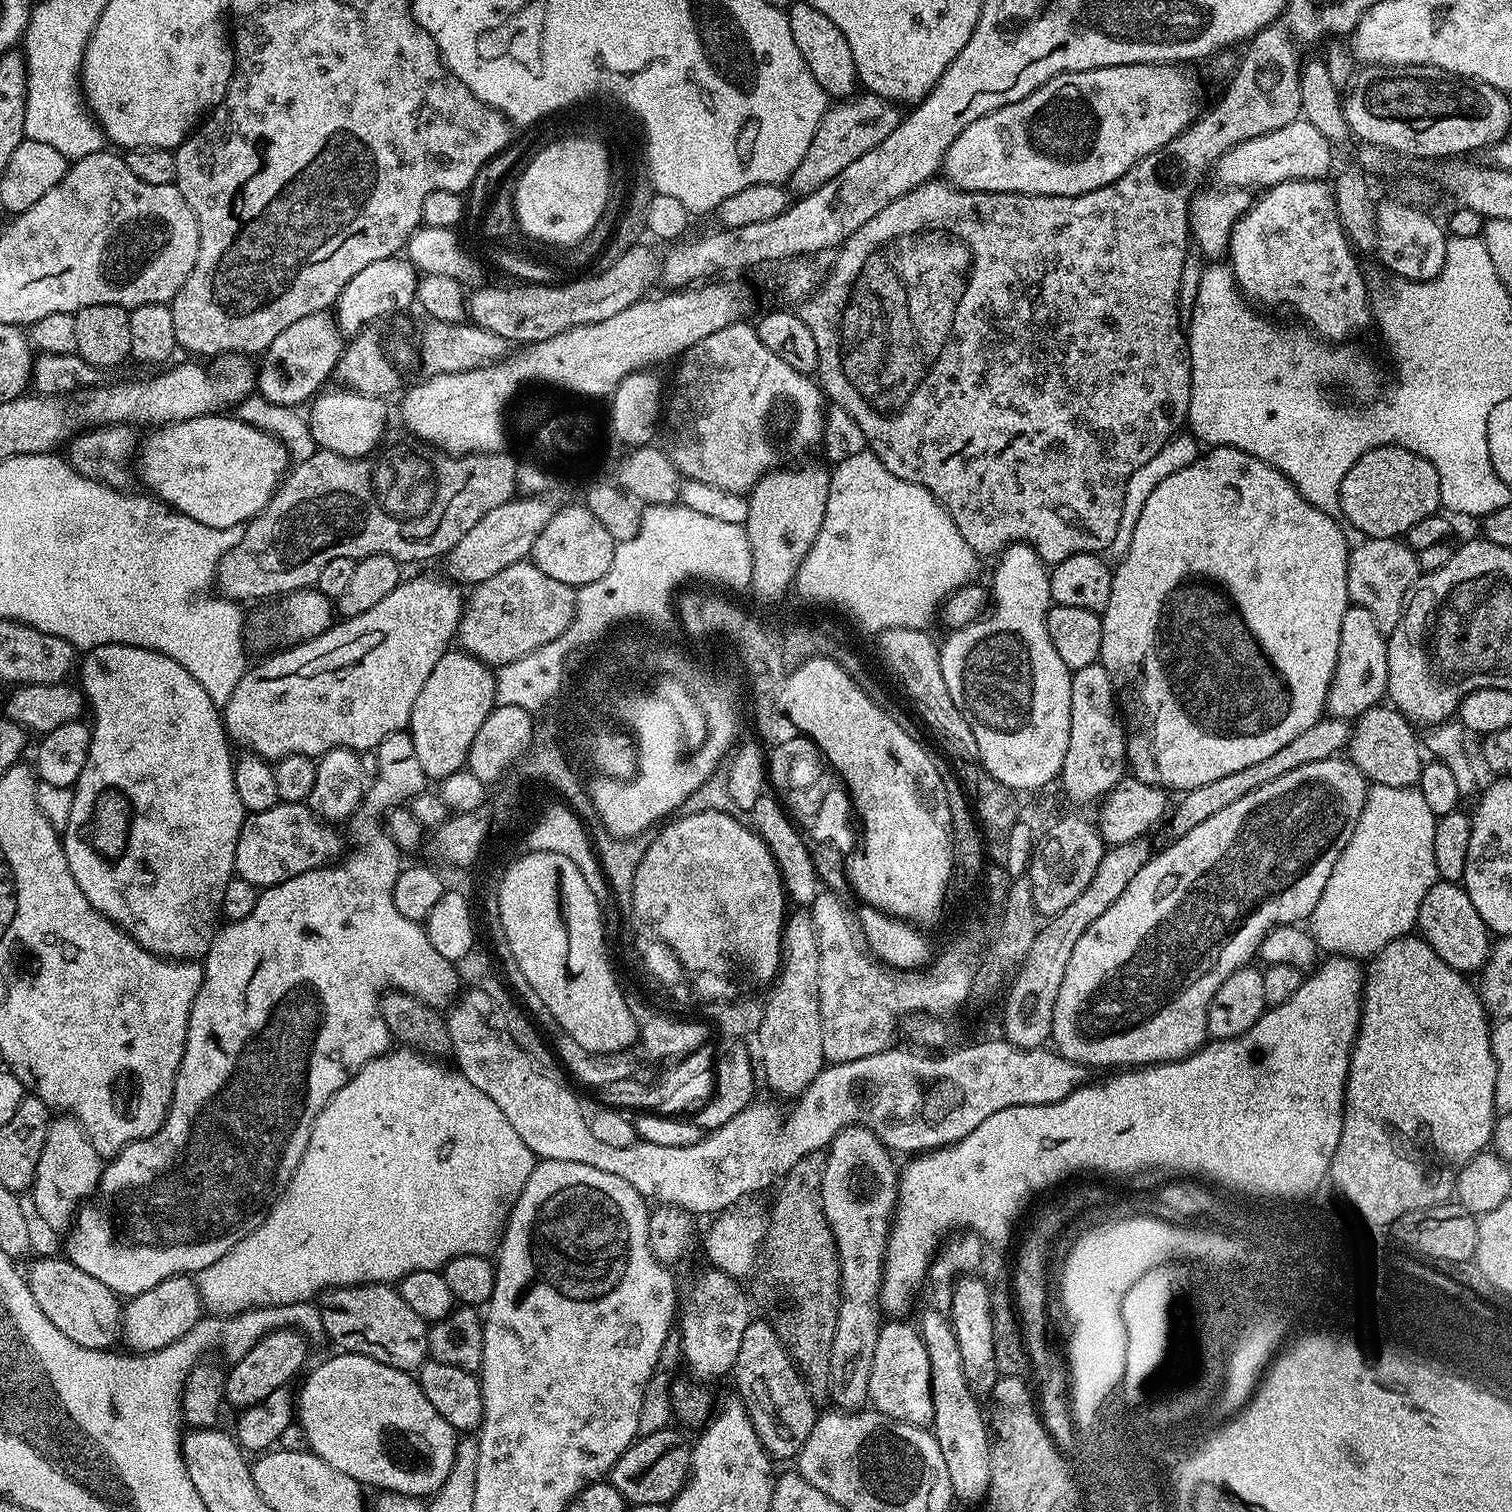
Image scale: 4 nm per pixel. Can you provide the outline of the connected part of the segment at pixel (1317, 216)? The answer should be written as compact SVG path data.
M1291 180L1261 191L1253 199L1252 207L1233 226L1226 260L1245 301L1261 304L1264 308L1289 308L1294 315L1305 320L1303 323L1319 339L1348 342L1367 324L1369 327L1374 317L1370 292L1368 296L1364 276L1356 265L1357 253L1344 235L1344 227L1336 213L1336 196L1326 185L1324 180Z

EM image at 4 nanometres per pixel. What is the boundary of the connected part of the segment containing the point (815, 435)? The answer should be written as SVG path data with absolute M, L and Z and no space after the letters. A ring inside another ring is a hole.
M737 322L726 326L722 330L717 330L715 334L710 334L706 338L702 338L702 342L698 342L694 346L690 346L679 357L680 365L676 368L676 373L672 376L672 393L667 393L666 407L663 409L662 424L668 427L668 445L666 451L672 458L672 465L681 477L697 480L700 484L713 484L716 488L721 488L724 492L744 492L747 493L759 480L767 474L767 472L775 472L781 466L787 465L795 456L804 456L812 447L821 443L822 437L826 431L824 425L824 412L820 409L820 400L822 401L822 389L815 379L809 378L807 375L800 373L796 369L792 369L772 353L759 340L755 327L750 323Z

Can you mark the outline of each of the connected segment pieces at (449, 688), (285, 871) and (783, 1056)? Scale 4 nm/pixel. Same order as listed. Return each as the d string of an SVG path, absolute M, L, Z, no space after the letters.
M457 651L445 652L434 666L412 711L410 735L418 763L429 781L441 782L467 765L471 742L496 704L493 669L468 651Z
M283 802L270 806L270 810L253 812L244 821L244 830L240 833L240 841L236 847L235 875L242 880L249 880L257 886L281 884L303 872L315 868L323 868L329 862L335 861L341 855L340 836L331 823L325 822L303 804L285 804Z
M807 915L787 921L782 933L782 967L771 992L768 1005L763 1005L758 1031L760 1060L769 1086L784 1096L796 1098L826 1064L820 1025L820 944Z

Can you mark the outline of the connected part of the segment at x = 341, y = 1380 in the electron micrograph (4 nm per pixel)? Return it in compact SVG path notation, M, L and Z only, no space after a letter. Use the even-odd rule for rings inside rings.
M341 1351L340 1356L332 1356L329 1360L324 1360L308 1376L308 1381L304 1384L300 1396L298 1392L298 1423L303 1428L308 1439L308 1448L316 1453L318 1458L322 1458L334 1470L354 1478L361 1486L373 1484L376 1490L385 1492L401 1492L404 1496L415 1496L417 1498L428 1498L439 1490L442 1482L446 1482L446 1474L450 1474L450 1466L454 1466L454 1454L456 1453L456 1441L458 1433L455 1428L430 1406L430 1398L420 1389L419 1383L412 1380L407 1371L403 1368L392 1368L389 1364L380 1364L373 1356L359 1356L356 1352Z

